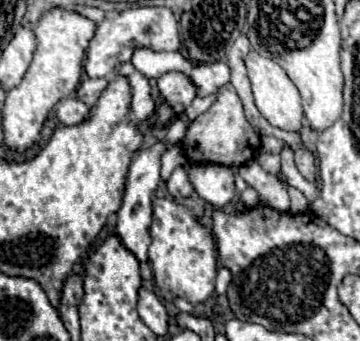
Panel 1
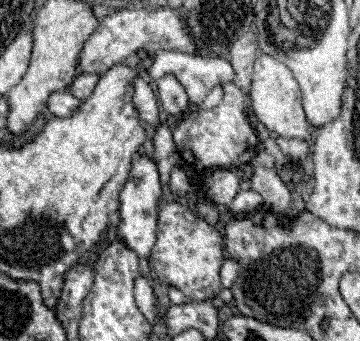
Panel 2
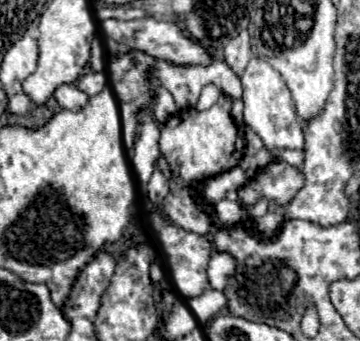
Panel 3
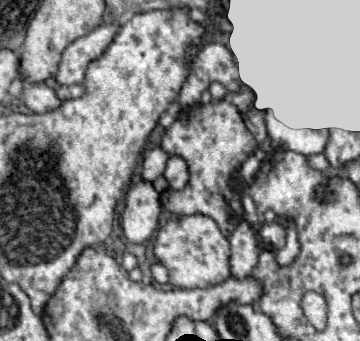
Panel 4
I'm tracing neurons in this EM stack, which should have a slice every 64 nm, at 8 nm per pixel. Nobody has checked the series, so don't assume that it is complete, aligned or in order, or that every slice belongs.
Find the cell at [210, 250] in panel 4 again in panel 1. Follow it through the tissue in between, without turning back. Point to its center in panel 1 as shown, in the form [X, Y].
[183, 256]

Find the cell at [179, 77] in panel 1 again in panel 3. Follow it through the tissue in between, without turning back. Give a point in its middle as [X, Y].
[165, 107]

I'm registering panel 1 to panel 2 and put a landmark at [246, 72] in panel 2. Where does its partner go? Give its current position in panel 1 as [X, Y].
[243, 73]

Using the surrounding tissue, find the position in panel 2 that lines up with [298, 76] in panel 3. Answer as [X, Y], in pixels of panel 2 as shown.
[308, 73]

